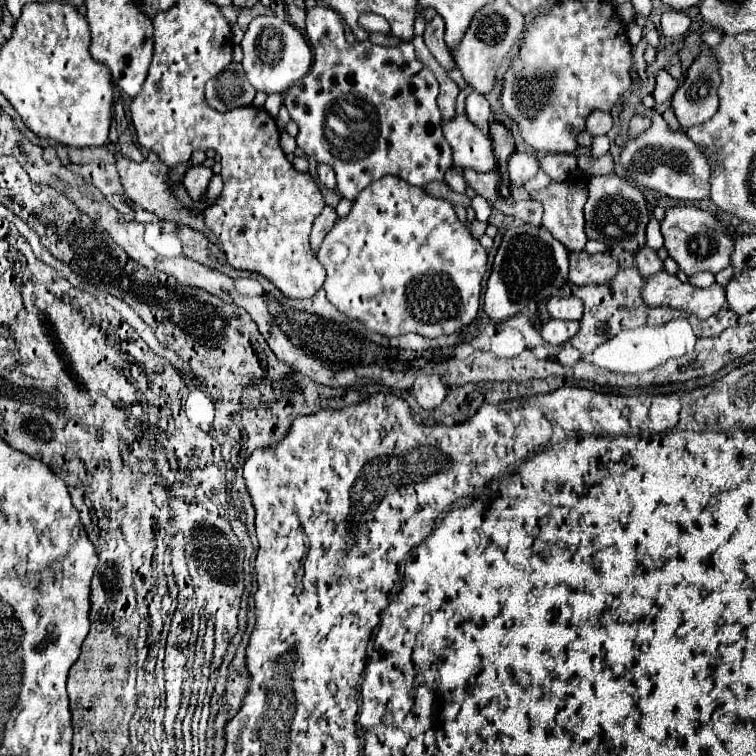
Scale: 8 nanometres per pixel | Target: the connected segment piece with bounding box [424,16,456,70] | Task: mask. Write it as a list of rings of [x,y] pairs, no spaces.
[[[434,16],[432,22],[428,22],[426,32],[424,32],[424,44],[432,52],[432,56],[438,60],[438,64],[446,70],[452,70],[456,66],[452,54],[448,52],[444,44],[444,20],[440,16]]]

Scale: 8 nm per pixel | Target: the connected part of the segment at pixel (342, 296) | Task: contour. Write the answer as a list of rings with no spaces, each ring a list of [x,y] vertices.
[[[386,176],[370,186],[366,186],[360,196],[356,198],[350,214],[346,218],[338,218],[334,228],[324,236],[324,242],[320,246],[318,252],[318,260],[326,270],[326,282],[324,282],[324,290],[326,290],[326,298],[328,302],[344,316],[358,320],[360,324],[364,324],[370,332],[378,332],[382,336],[402,336],[402,334],[420,334],[426,338],[440,338],[440,336],[448,336],[448,334],[460,334],[464,326],[468,326],[476,314],[478,314],[478,300],[480,300],[480,284],[486,272],[486,262],[488,262],[488,254],[486,250],[480,246],[480,242],[470,234],[470,230],[458,220],[454,208],[450,202],[446,200],[438,200],[432,198],[424,192],[424,188],[414,188],[410,184],[406,184],[404,180],[400,180],[398,176]]]

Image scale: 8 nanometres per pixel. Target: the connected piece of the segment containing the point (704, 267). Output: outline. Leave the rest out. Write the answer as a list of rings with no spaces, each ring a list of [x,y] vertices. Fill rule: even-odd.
[[[684,206],[668,208],[666,218],[662,220],[662,234],[670,258],[680,266],[680,270],[686,276],[694,276],[698,272],[718,274],[730,264],[734,240],[710,212],[698,208],[684,208]]]

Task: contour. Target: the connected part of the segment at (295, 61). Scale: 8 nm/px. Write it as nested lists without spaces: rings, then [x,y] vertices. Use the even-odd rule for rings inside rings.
[[[258,16],[250,22],[242,42],[242,66],[248,82],[264,94],[284,94],[290,84],[296,84],[312,68],[312,50],[298,28],[276,16]]]

